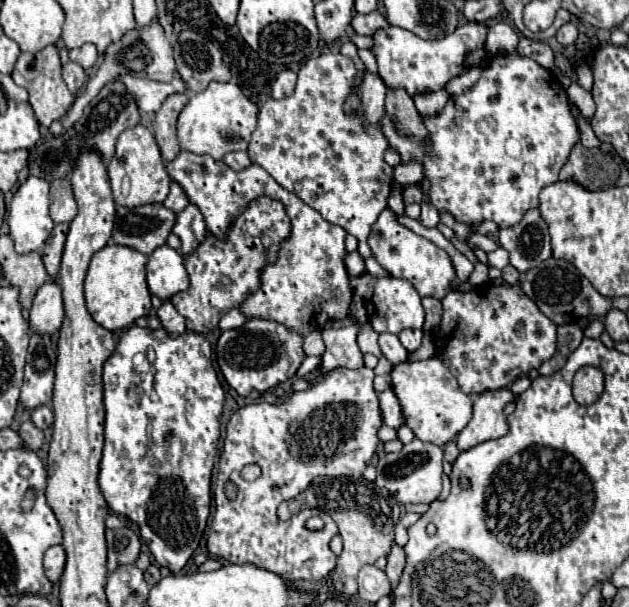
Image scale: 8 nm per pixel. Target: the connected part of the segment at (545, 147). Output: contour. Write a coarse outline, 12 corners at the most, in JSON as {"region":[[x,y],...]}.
{"region":[[517,51],[421,117],[377,123],[457,223],[519,223],[579,141]]}

